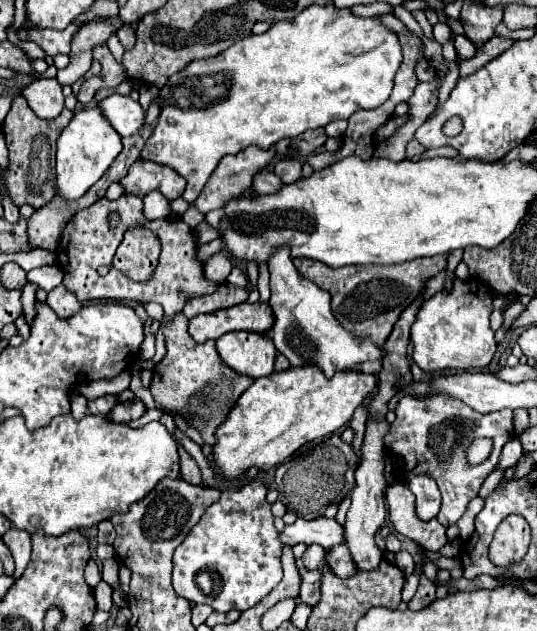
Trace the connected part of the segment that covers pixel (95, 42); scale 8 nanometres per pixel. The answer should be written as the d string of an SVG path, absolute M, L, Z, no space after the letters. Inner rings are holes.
M120 16L116 18L106 18L102 22L88 22L84 24L78 34L72 38L72 50L70 50L70 64L58 72L56 80L60 84L74 84L84 76L84 72L92 64L92 48L106 44L112 34L122 26L124 22Z

